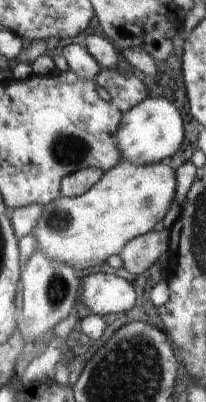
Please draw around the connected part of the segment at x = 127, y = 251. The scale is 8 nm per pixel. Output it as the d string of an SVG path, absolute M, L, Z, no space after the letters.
M148 231L131 239L119 253L123 268L132 275L139 275L158 263L159 257L168 251L169 232Z

